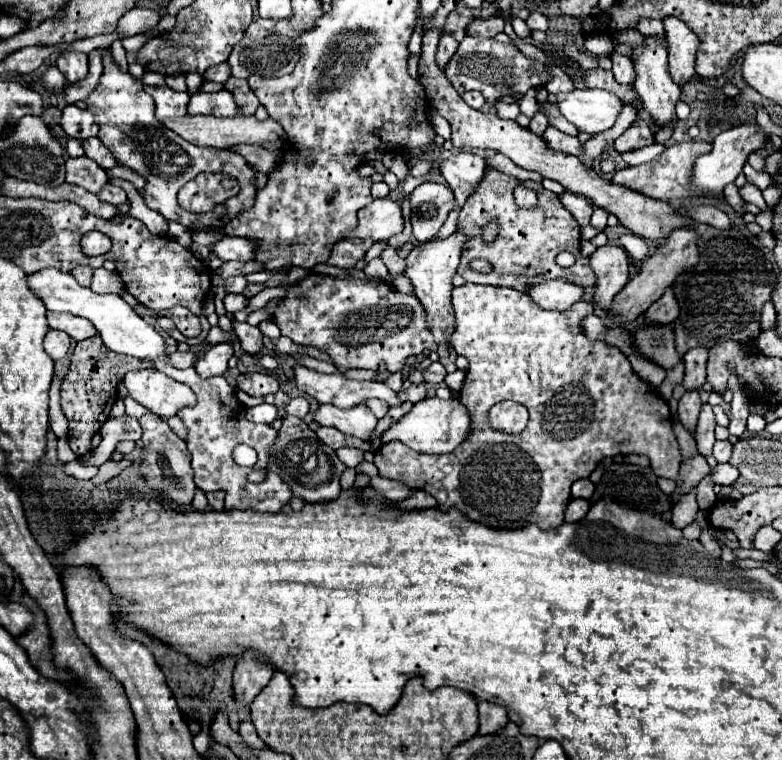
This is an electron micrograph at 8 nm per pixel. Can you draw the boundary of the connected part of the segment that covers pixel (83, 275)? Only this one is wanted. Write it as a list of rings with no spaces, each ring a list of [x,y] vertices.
[[[76,267],[74,271],[72,271],[72,275],[76,277],[76,281],[82,285],[82,287],[90,287],[90,283],[92,283],[92,267]]]

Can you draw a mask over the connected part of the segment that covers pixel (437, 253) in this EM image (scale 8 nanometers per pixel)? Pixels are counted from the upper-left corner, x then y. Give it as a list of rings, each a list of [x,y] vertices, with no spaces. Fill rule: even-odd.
[[[460,233],[450,235],[448,239],[440,239],[440,241],[428,241],[422,243],[418,247],[414,247],[406,259],[406,271],[408,271],[408,279],[412,281],[414,289],[416,289],[416,297],[420,299],[420,303],[424,305],[426,313],[428,313],[428,323],[432,327],[432,335],[438,341],[438,357],[440,363],[446,367],[448,373],[456,371],[456,351],[450,347],[448,337],[454,331],[454,309],[450,303],[450,295],[452,295],[452,277],[456,273],[458,261],[460,261],[460,249],[464,245],[466,237]]]

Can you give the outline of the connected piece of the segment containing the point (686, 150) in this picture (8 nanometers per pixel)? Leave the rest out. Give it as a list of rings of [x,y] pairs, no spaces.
[[[686,141],[686,143],[678,143],[672,145],[668,149],[664,149],[664,153],[660,157],[656,157],[654,161],[646,163],[646,165],[638,165],[638,167],[624,167],[620,171],[614,173],[612,181],[616,185],[626,185],[646,197],[652,199],[660,199],[660,201],[672,201],[672,199],[688,199],[690,197],[690,171],[694,169],[694,159],[698,155],[706,155],[710,153],[710,143],[706,141]]]

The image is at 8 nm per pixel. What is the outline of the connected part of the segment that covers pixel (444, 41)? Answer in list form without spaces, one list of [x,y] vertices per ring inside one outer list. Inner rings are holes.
[[[442,35],[438,43],[438,53],[436,53],[436,63],[440,69],[444,69],[446,63],[452,59],[454,49],[458,49],[458,41],[454,41],[452,35]]]

